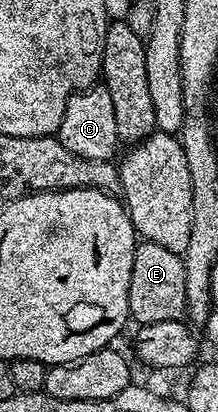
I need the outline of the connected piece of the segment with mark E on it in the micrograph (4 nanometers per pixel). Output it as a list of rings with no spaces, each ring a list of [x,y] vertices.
[[[151,240],[139,243],[132,258],[132,282],[128,290],[130,314],[135,325],[182,320],[186,311],[184,259],[179,253],[164,250]]]

